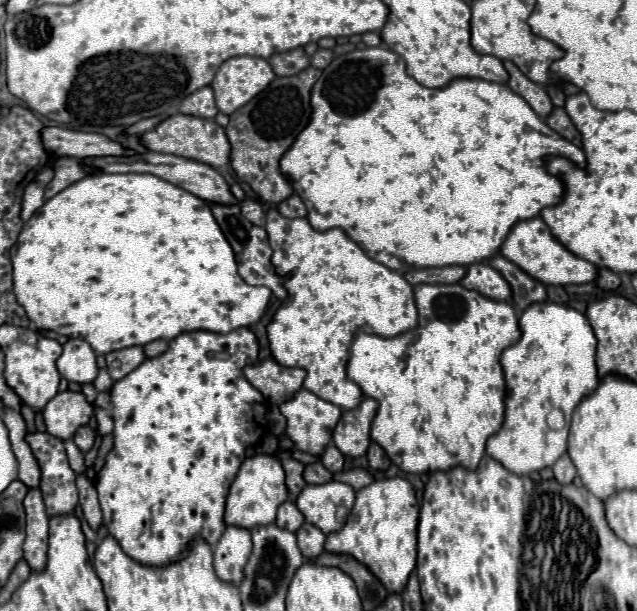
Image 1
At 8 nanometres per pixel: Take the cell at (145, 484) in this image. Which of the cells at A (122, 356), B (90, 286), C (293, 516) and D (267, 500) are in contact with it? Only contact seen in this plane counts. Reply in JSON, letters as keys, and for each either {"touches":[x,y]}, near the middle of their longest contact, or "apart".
{"A":{"touches":[130,372]},"B":{"touches":[210,331]},"C":"apart","D":{"touches":[228,490]}}

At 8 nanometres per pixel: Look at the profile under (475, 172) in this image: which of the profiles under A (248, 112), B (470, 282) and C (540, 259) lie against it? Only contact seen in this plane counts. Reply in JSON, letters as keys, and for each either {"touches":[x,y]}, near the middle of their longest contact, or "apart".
{"A":{"touches":[298,135]},"B":{"touches":[476,262]},"C":{"touches":[513,226]}}

